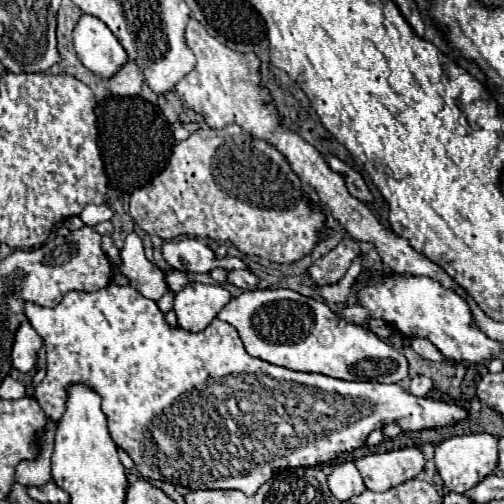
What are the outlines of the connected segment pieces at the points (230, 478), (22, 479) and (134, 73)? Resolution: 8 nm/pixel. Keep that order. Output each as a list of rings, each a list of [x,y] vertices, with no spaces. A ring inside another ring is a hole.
[[[111,283],[109,287],[93,291],[93,293],[69,291],[69,293],[65,293],[63,301],[57,307],[51,307],[51,309],[27,303],[25,315],[29,317],[29,323],[33,325],[33,329],[43,337],[45,347],[47,347],[47,375],[45,375],[45,381],[41,381],[35,389],[35,399],[41,405],[41,409],[45,411],[45,417],[51,419],[57,425],[61,415],[65,413],[67,387],[73,385],[73,383],[87,385],[89,389],[93,389],[103,399],[103,413],[107,417],[109,433],[111,433],[113,441],[117,443],[117,447],[121,447],[135,461],[139,473],[147,479],[159,479],[159,481],[173,483],[173,485],[179,483],[181,487],[189,487],[189,489],[237,489],[237,491],[243,491],[247,497],[251,497],[251,495],[255,495],[259,485],[263,485],[265,481],[271,479],[271,463],[279,469],[285,469],[285,467],[317,467],[317,465],[323,465],[327,461],[333,461],[339,453],[353,451],[353,449],[365,445],[365,439],[377,427],[397,423],[403,431],[419,431],[419,429],[429,429],[429,427],[443,427],[443,425],[449,425],[453,421],[461,421],[461,419],[467,417],[465,409],[461,409],[457,405],[427,399],[427,397],[415,397],[395,383],[385,385],[385,383],[373,383],[373,381],[363,381],[363,383],[343,381],[343,379],[333,379],[333,377],[327,377],[327,375],[321,375],[321,373],[299,373],[299,371],[291,371],[291,369],[285,369],[285,367],[271,365],[263,359],[255,359],[245,351],[237,329],[233,325],[225,323],[225,321],[219,321],[219,319],[213,319],[199,333],[191,333],[191,331],[185,331],[181,327],[169,327],[167,321],[165,321],[165,315],[157,307],[157,303],[151,301],[151,299],[145,299],[139,291],[135,291],[129,285],[119,287],[119,285]],[[157,417],[163,419],[163,425],[177,425],[177,427],[183,427],[183,429],[177,429],[177,431],[165,429],[165,431],[157,433],[155,437],[151,437],[151,433],[147,431],[147,425],[151,425],[151,421],[155,421]]]
[[[49,421],[43,441],[43,453],[37,459],[23,460],[15,467],[15,481],[21,485],[45,485],[51,479],[51,453],[53,453],[53,423]]]
[[[127,61],[113,77],[107,79],[107,89],[113,95],[131,97],[131,95],[137,95],[141,91],[143,83],[145,83],[145,79],[143,79],[143,73],[139,71],[137,63]]]

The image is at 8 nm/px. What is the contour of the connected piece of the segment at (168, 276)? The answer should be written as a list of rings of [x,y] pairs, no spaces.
[[[165,271],[165,281],[167,281],[167,285],[169,285],[169,289],[173,291],[173,293],[179,293],[187,283],[189,283],[189,279],[187,279],[187,273],[183,273],[183,271],[171,271],[171,273],[167,273]]]

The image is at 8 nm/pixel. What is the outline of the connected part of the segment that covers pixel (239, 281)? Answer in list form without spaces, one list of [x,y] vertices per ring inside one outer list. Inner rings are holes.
[[[227,271],[227,283],[235,285],[235,287],[241,287],[245,291],[251,291],[251,289],[257,289],[257,283],[259,279],[249,271]]]

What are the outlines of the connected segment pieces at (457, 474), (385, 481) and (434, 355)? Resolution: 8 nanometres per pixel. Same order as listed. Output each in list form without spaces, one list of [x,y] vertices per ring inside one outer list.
[[[479,433],[479,435],[457,435],[441,441],[435,447],[435,465],[437,473],[443,481],[443,487],[447,491],[465,493],[473,485],[477,485],[481,479],[491,475],[497,467],[497,437]]]
[[[401,447],[355,459],[355,467],[359,469],[367,489],[387,491],[417,477],[425,467],[425,457],[417,447]]]
[[[413,339],[411,341],[411,349],[415,353],[419,353],[423,359],[429,359],[429,361],[443,361],[447,365],[455,365],[453,361],[445,361],[441,351],[437,351],[437,347],[433,343],[429,343],[429,339]]]

